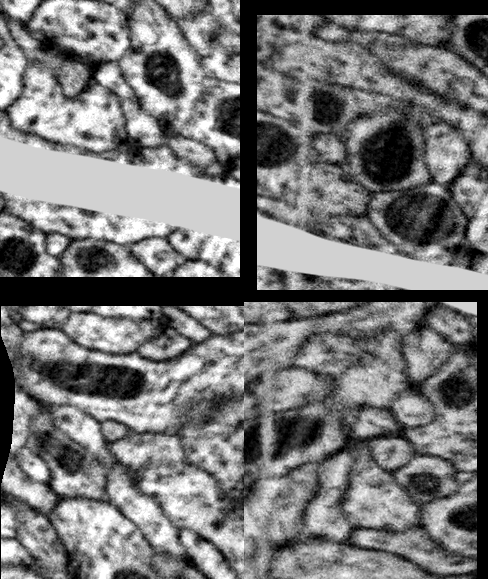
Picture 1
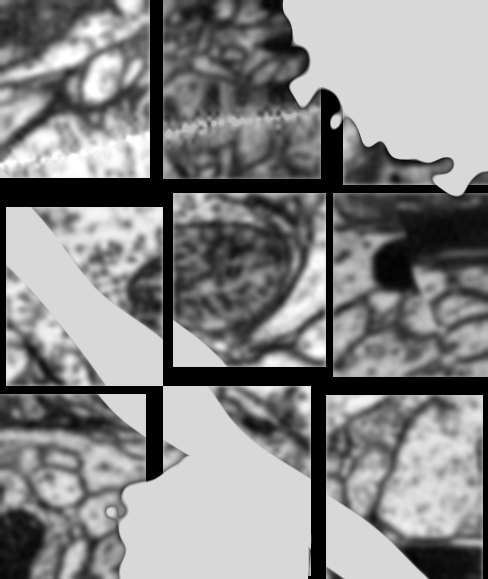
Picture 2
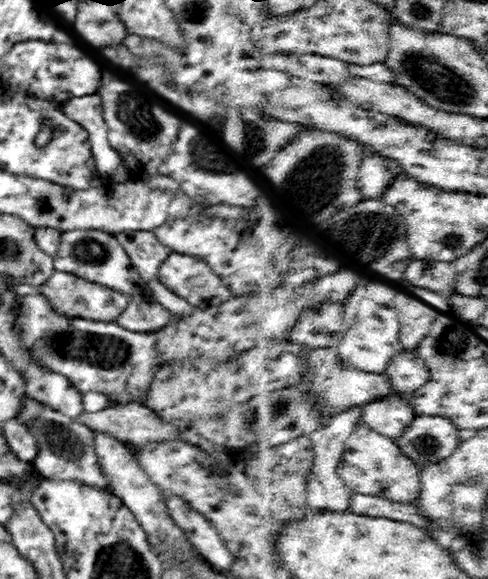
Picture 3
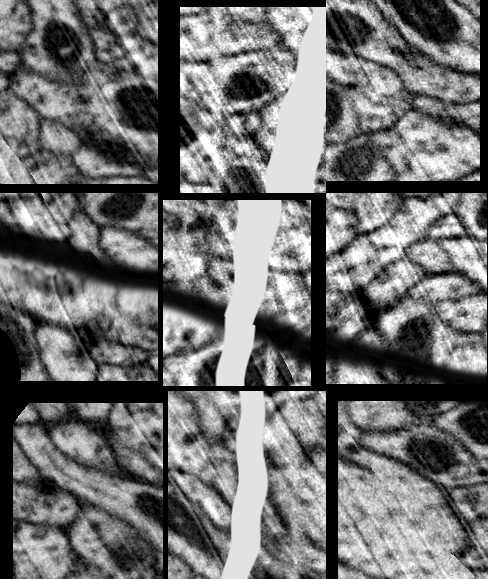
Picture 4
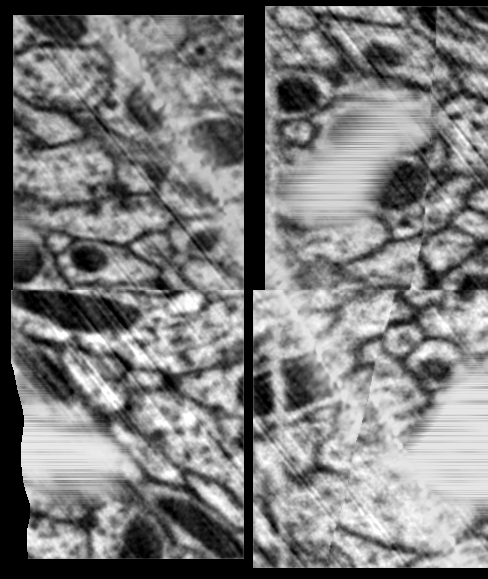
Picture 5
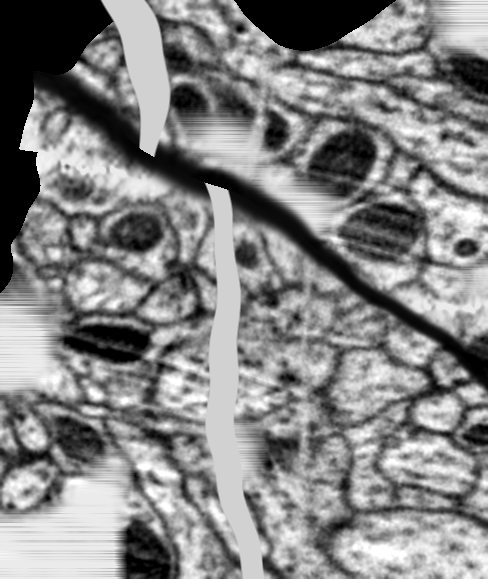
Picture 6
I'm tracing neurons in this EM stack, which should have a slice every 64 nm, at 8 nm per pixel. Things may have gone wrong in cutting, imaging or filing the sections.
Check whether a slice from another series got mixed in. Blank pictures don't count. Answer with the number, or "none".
2

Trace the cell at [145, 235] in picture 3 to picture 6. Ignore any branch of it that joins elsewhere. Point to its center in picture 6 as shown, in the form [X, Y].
[192, 222]

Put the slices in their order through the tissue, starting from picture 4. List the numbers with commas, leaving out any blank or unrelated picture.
4, 5, 1, 3, 6

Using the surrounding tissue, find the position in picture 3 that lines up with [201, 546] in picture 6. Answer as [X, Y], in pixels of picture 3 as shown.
[184, 558]

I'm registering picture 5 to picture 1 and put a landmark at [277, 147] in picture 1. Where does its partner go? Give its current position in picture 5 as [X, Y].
[236, 146]

